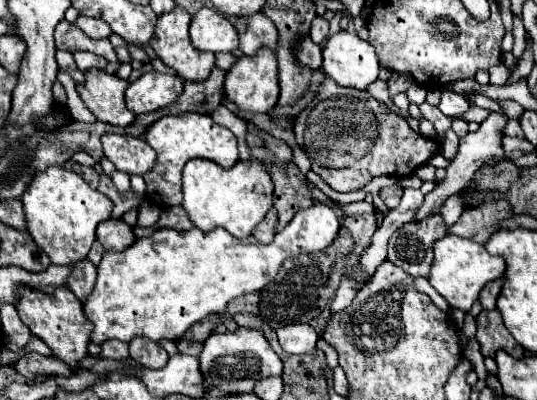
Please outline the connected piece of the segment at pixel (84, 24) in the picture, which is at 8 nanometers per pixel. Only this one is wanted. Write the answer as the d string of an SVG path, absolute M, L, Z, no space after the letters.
M79 16L75 26L79 30L83 30L83 34L87 34L89 38L107 38L111 34L111 28L97 18L87 18L87 16Z

